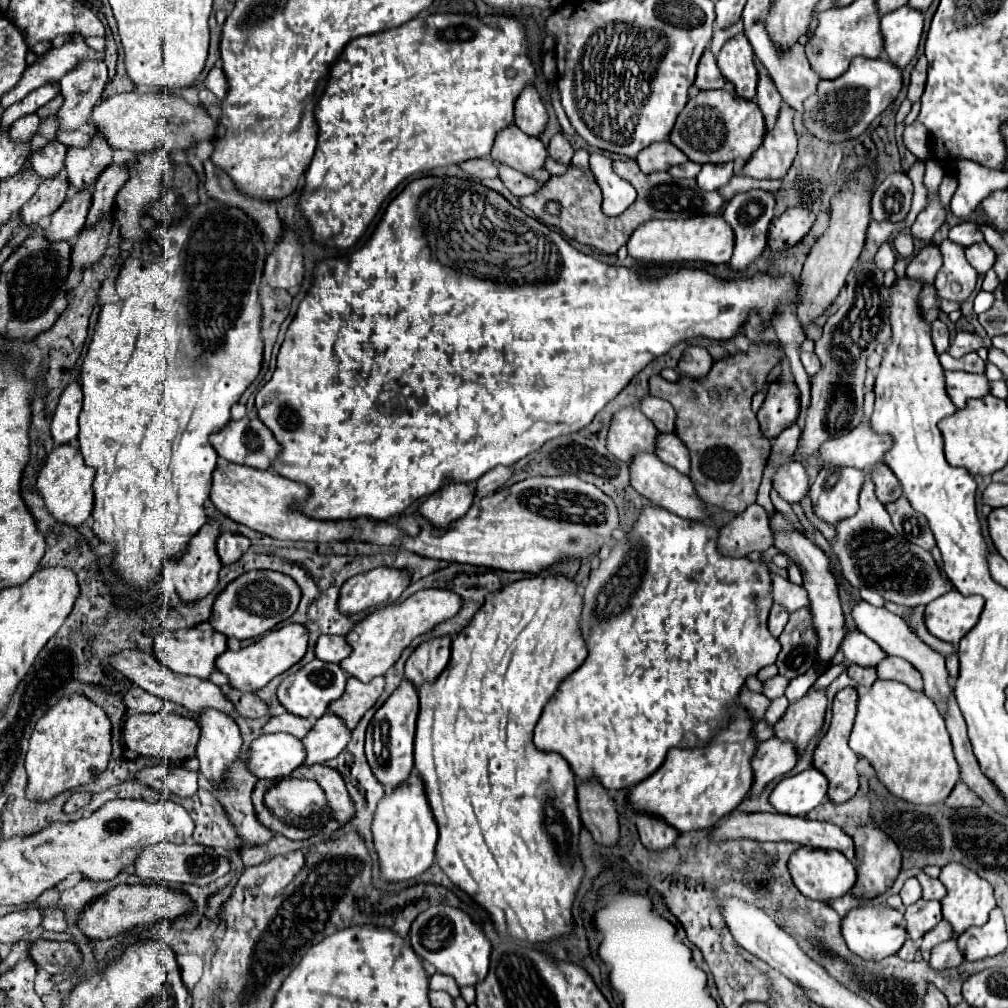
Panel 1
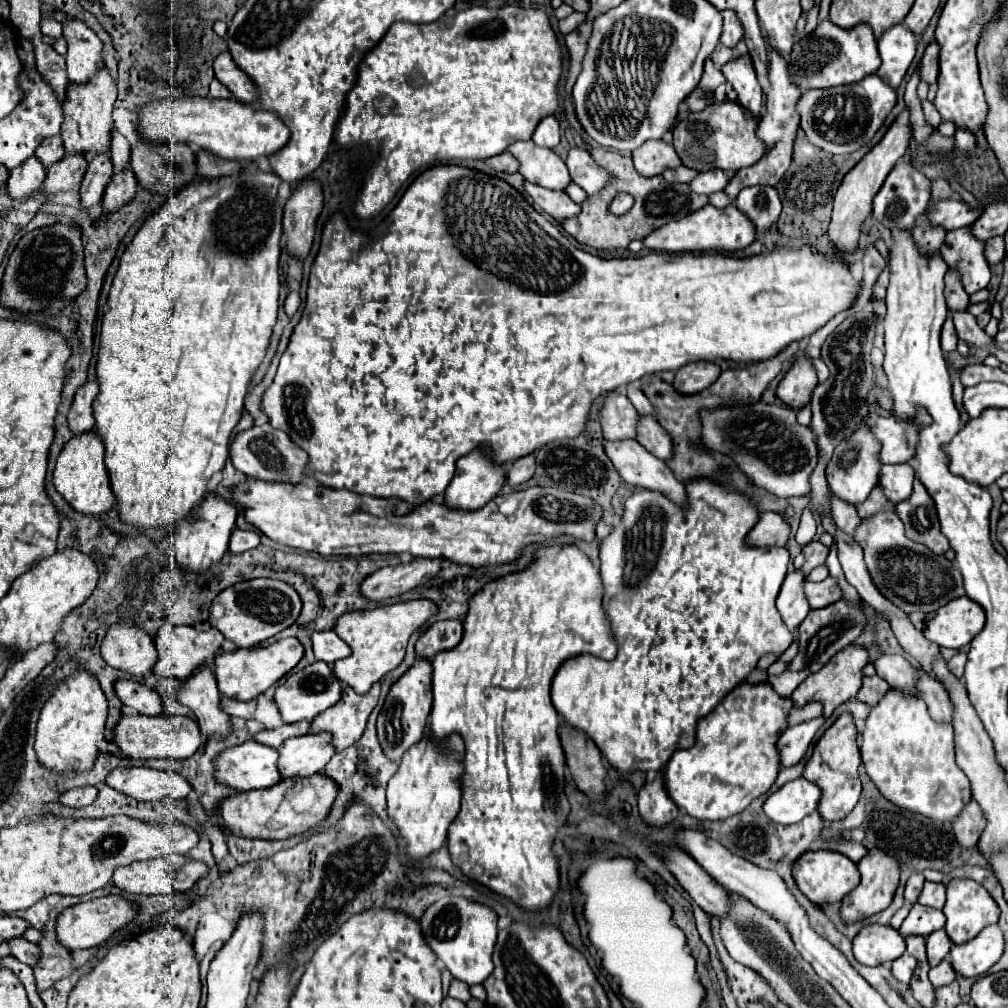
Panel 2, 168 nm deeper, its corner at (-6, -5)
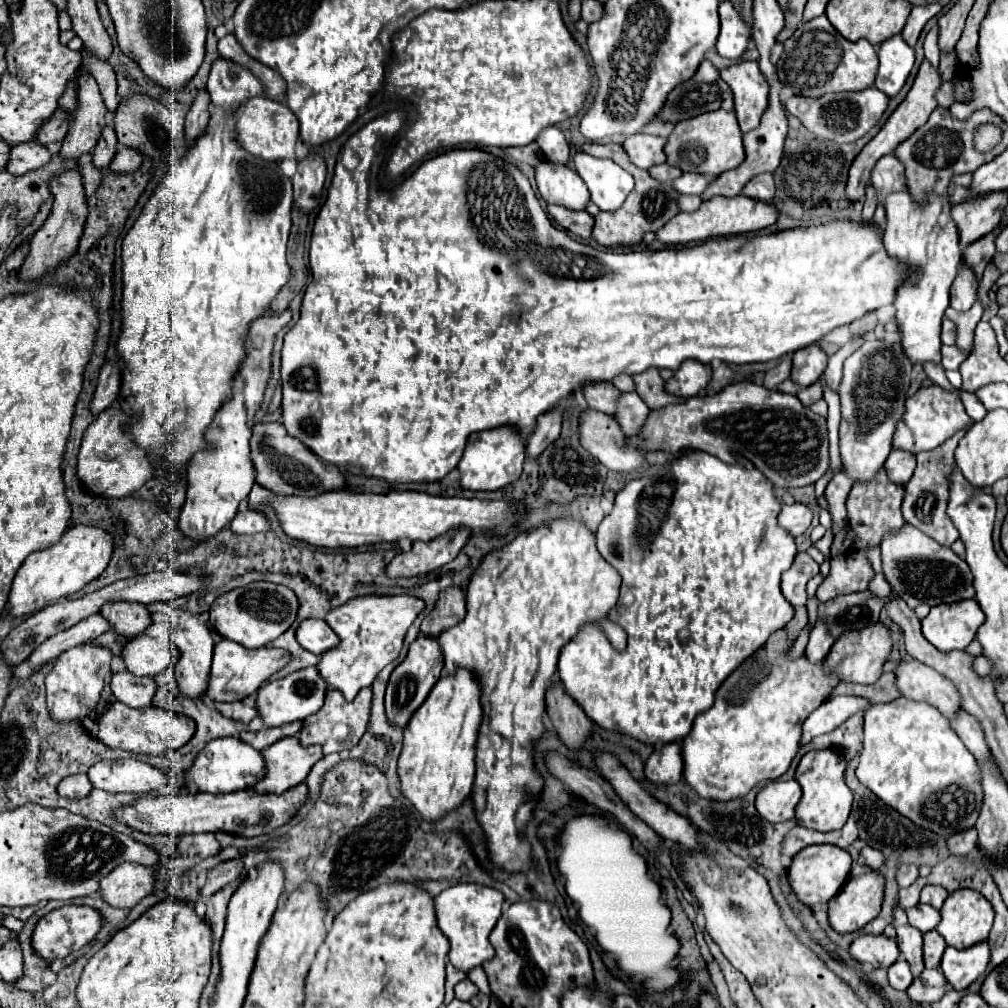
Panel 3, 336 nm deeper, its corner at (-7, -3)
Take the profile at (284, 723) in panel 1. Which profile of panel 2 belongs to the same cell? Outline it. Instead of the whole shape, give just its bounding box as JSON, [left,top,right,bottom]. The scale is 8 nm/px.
[253,721,309,749]

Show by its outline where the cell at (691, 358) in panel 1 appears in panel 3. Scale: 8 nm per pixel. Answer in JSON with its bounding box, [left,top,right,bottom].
[666,359,712,399]

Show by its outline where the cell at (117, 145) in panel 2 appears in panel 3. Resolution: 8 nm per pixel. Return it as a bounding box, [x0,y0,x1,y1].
[80,48,118,127]

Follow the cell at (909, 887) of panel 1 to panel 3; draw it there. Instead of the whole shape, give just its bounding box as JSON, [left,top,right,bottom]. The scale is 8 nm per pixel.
[896,865,918,887]

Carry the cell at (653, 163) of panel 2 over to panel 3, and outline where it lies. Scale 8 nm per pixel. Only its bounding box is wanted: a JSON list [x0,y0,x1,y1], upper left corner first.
[624,135,666,169]

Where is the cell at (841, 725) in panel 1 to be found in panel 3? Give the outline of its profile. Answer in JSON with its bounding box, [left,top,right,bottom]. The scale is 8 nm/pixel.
[796,749,854,831]

